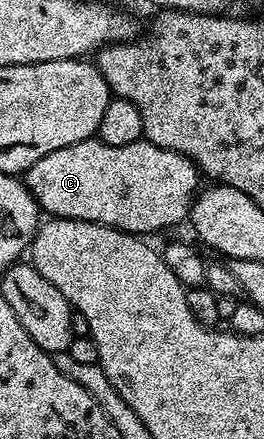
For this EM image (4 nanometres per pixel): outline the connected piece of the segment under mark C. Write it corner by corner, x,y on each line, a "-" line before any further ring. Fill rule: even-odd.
90,139
79,143
71,143
71,147
59,147
59,151
51,151
47,155
43,155
43,159
39,159
39,163
35,163
24,173
23,180
26,187
31,191
33,198
37,200
38,206
44,212
46,209
49,215
53,217
69,217
73,221
90,221
96,225
110,225
113,229
121,230
122,233
149,235
145,233
157,233
160,229
169,229
172,225
179,224
181,220
184,222
188,218
189,211
192,209
194,200
199,192
197,177
199,178
199,170
193,162
188,161
183,155
179,155
175,151
155,147
155,143
150,141
142,139
135,143
123,143
123,147
111,147
111,143
103,143
100,139

